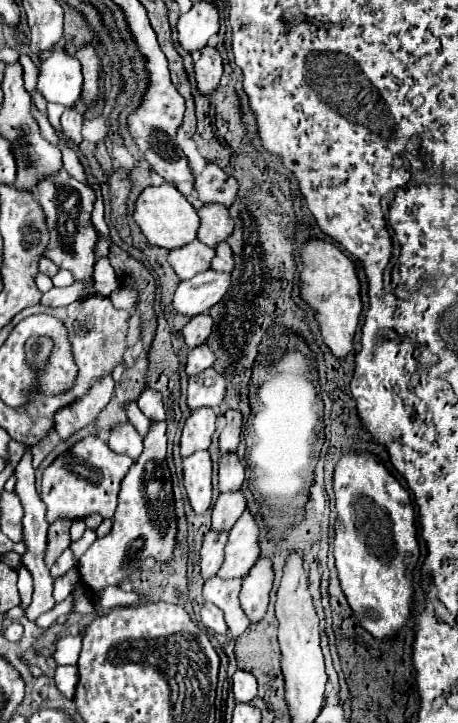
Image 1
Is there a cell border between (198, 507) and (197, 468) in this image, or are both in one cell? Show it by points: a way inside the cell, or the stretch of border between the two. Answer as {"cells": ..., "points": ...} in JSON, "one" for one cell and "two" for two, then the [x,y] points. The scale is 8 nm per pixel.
{"cells":"one","points":[[197,499]]}

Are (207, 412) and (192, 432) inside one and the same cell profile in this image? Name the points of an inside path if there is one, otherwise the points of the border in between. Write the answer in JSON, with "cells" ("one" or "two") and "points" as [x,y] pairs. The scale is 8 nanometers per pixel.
{"cells":"one","points":[[201,423]]}

